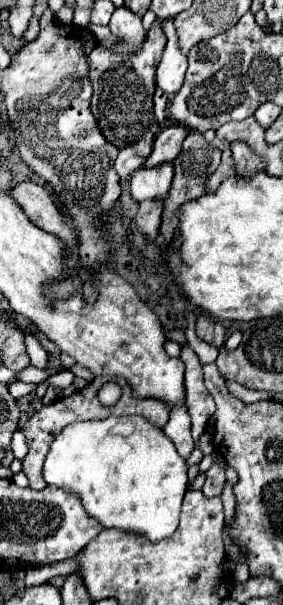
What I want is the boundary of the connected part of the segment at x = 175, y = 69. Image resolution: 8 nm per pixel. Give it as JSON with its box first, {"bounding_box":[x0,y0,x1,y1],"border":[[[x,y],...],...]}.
{"bounding_box":[157,19,187,95],"border":[[[165,19],[161,23],[161,29],[163,33],[167,33],[167,47],[157,67],[157,87],[163,89],[167,95],[175,95],[183,85],[183,77],[187,71],[187,57],[181,53],[181,49],[177,49],[173,19]]]}

